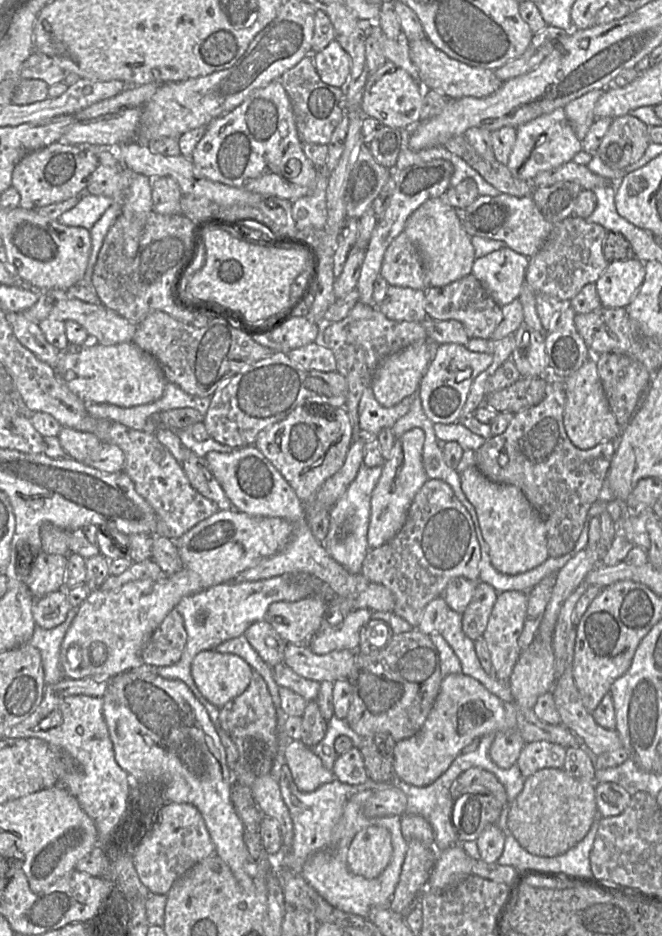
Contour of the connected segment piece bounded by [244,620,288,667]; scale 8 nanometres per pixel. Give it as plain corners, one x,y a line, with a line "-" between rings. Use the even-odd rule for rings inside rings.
266,620
255,622
244,632
244,636
259,656
273,667
284,663
287,642

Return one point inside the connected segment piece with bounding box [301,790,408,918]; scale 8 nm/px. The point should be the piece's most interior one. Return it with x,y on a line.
326,870

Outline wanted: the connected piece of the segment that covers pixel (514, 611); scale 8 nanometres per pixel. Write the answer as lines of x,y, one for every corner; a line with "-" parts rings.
506,591
498,593
482,637
487,643
495,678
508,681
520,654
519,637
523,631
527,613
527,592

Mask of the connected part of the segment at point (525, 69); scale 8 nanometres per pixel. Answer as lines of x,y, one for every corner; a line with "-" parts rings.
547,25
533,35
528,48
521,56
497,68
495,75
504,82
534,70
568,34
561,28

